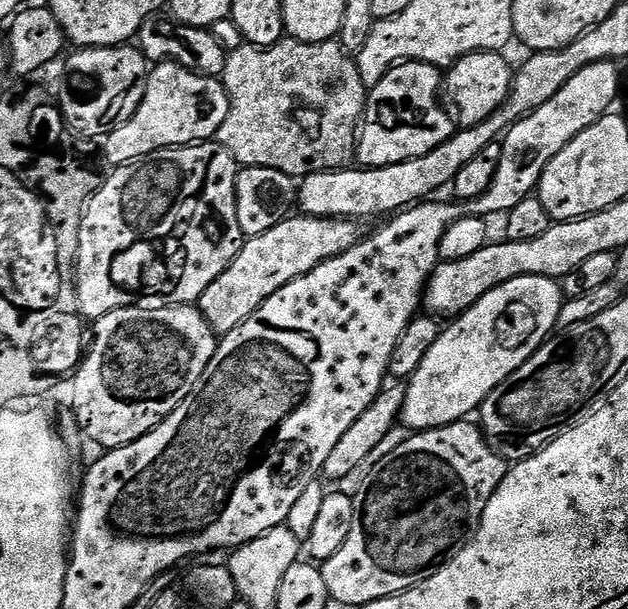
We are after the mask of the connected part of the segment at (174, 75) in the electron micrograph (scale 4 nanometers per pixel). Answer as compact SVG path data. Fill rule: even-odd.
M158 63L149 70L146 93L138 109L117 131L103 140L104 155L112 165L134 163L164 147L187 147L211 140L226 121L226 110L212 111L208 100L209 80L177 63Z

